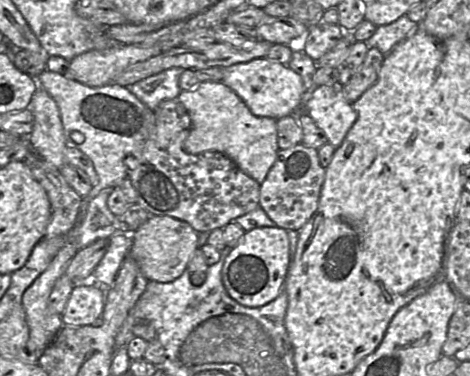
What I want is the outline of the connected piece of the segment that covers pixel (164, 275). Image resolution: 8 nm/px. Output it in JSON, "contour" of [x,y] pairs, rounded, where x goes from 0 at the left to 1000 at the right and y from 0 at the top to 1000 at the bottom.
{"contour":[[[321,574],[281,622],[274,678],[291,697],[315,747],[357,753],[377,742],[398,715],[421,660],[421,617],[400,593],[360,574]]]}

